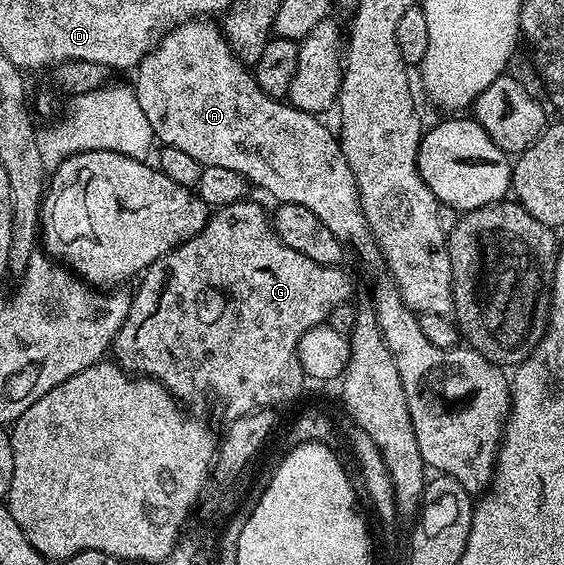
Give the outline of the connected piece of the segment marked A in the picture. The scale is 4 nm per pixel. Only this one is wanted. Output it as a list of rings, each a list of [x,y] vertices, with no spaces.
[[[183,20],[177,26],[166,31],[157,46],[142,57],[141,62],[136,67],[136,73],[132,79],[134,95],[136,100],[140,100],[140,108],[144,108],[144,116],[148,116],[148,124],[152,124],[152,132],[155,139],[162,146],[180,148],[188,156],[193,156],[201,166],[215,166],[216,168],[232,168],[232,172],[240,172],[246,178],[251,187],[259,186],[266,194],[271,194],[275,198],[275,203],[300,204],[303,208],[308,208],[308,212],[316,212],[324,224],[335,234],[347,247],[354,246],[354,250],[366,262],[378,262],[380,251],[374,239],[374,233],[370,230],[370,224],[362,211],[362,202],[358,198],[358,185],[352,176],[352,168],[348,168],[348,160],[342,151],[342,144],[337,133],[334,134],[322,123],[321,117],[309,114],[303,110],[297,110],[290,105],[289,101],[279,100],[268,96],[258,86],[258,80],[253,73],[245,66],[241,60],[232,52],[232,48],[226,42],[226,36],[222,33],[221,25],[214,20]]]

